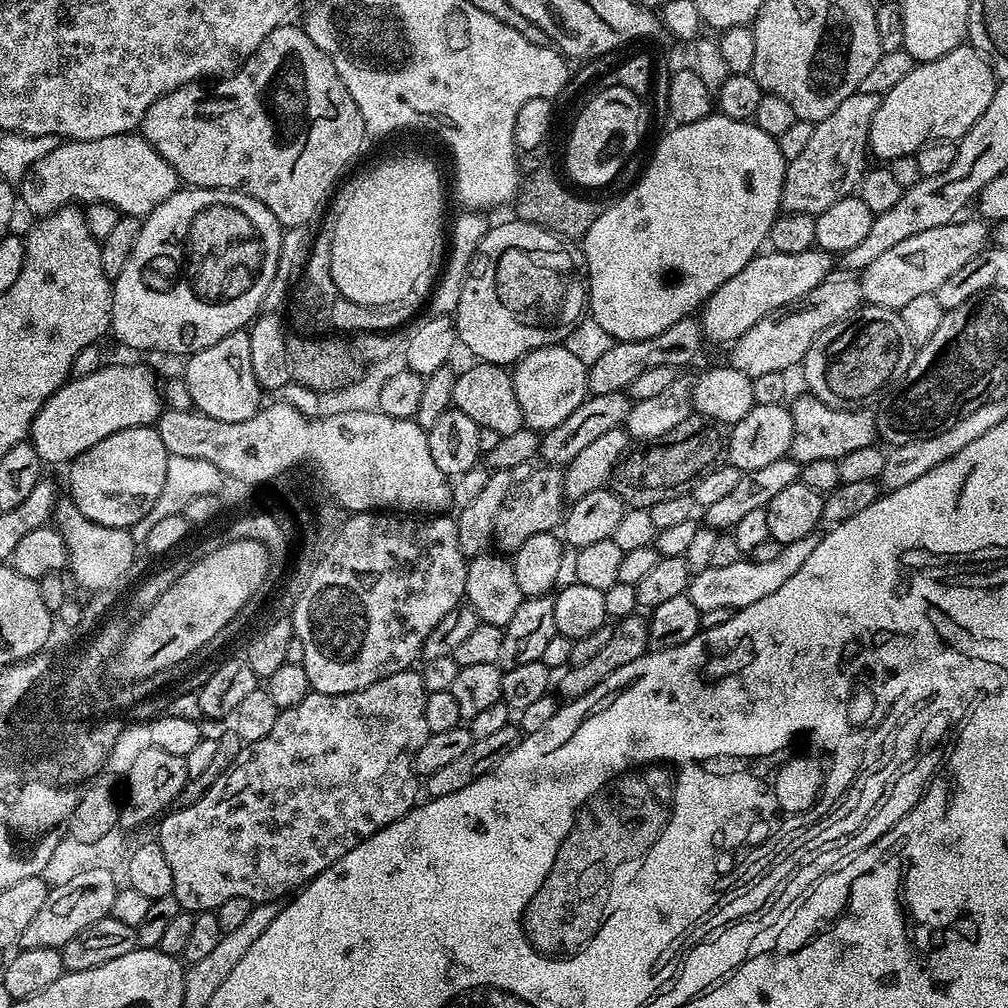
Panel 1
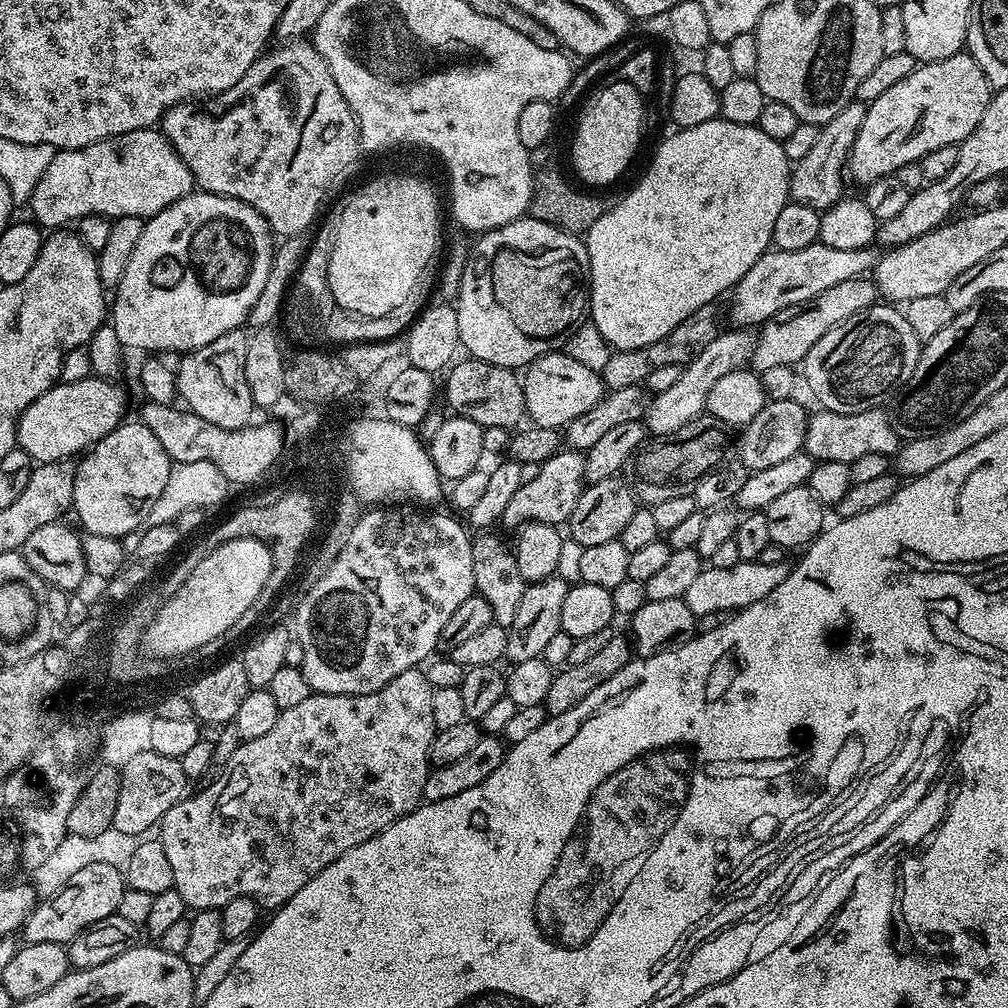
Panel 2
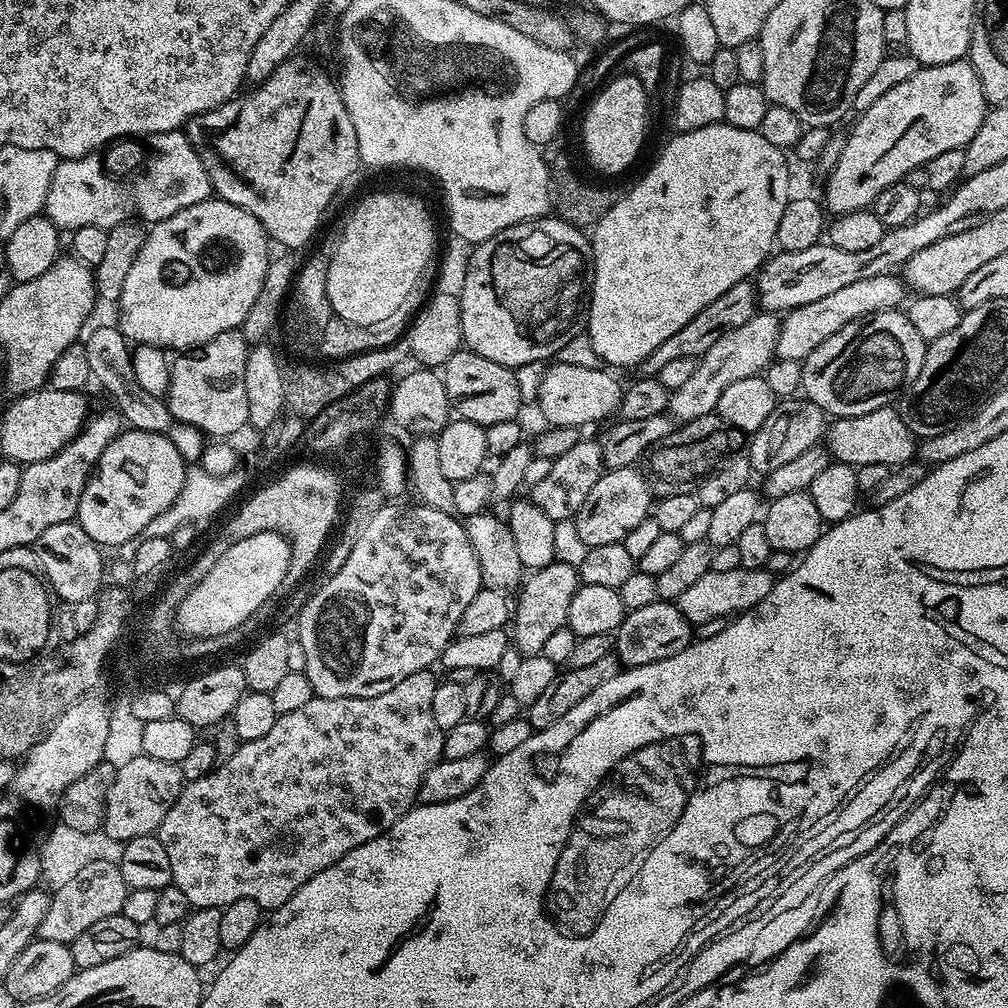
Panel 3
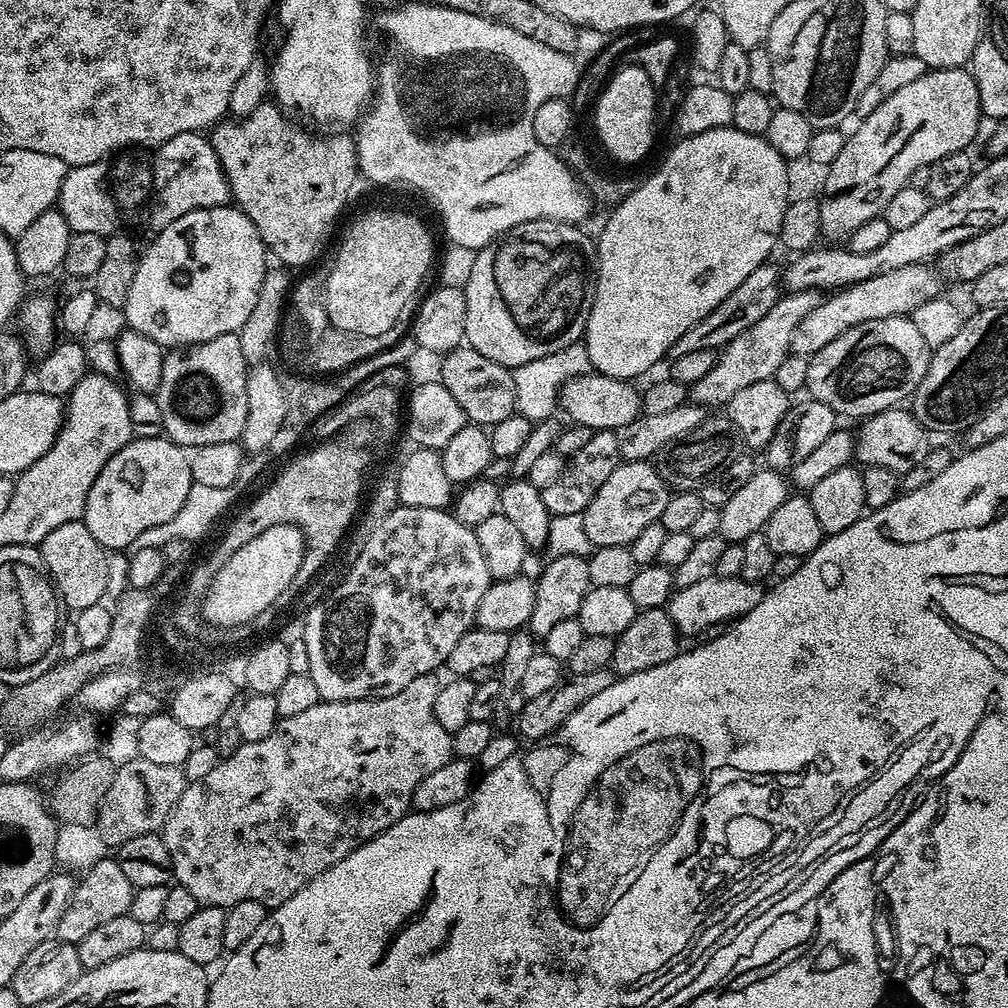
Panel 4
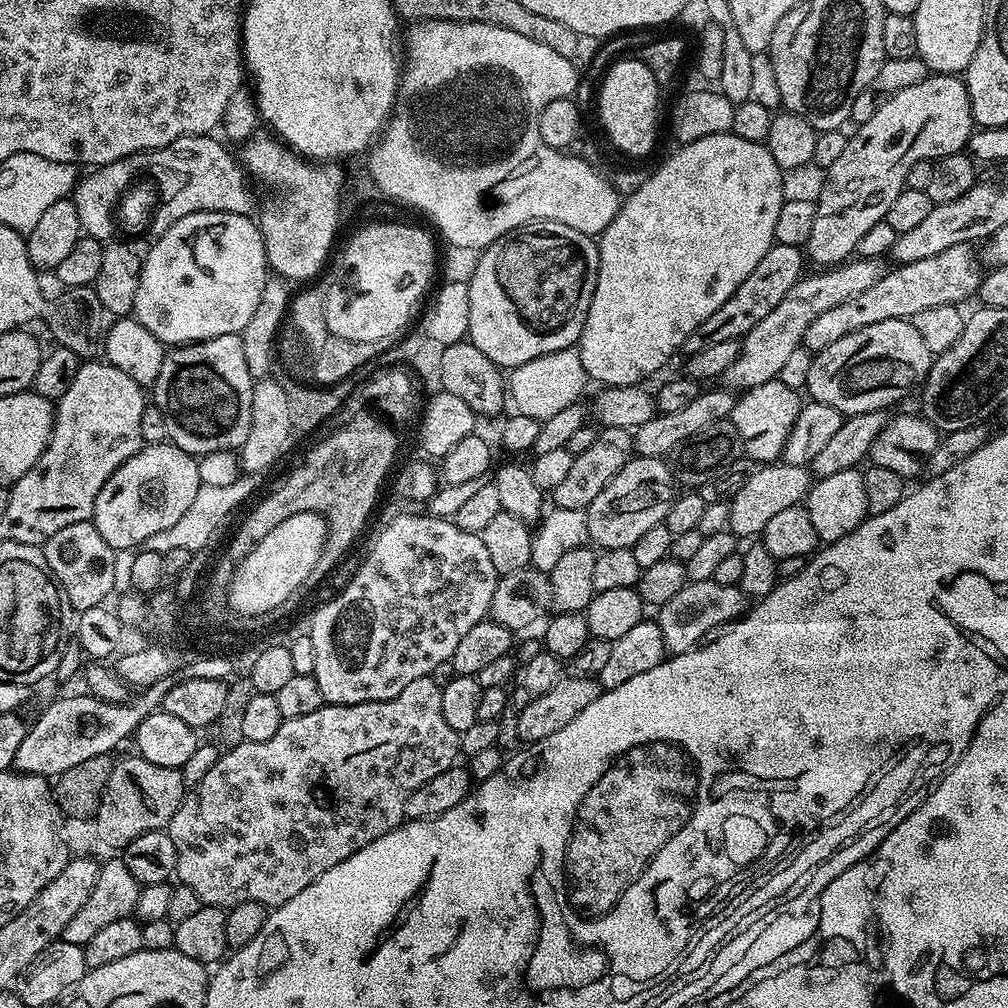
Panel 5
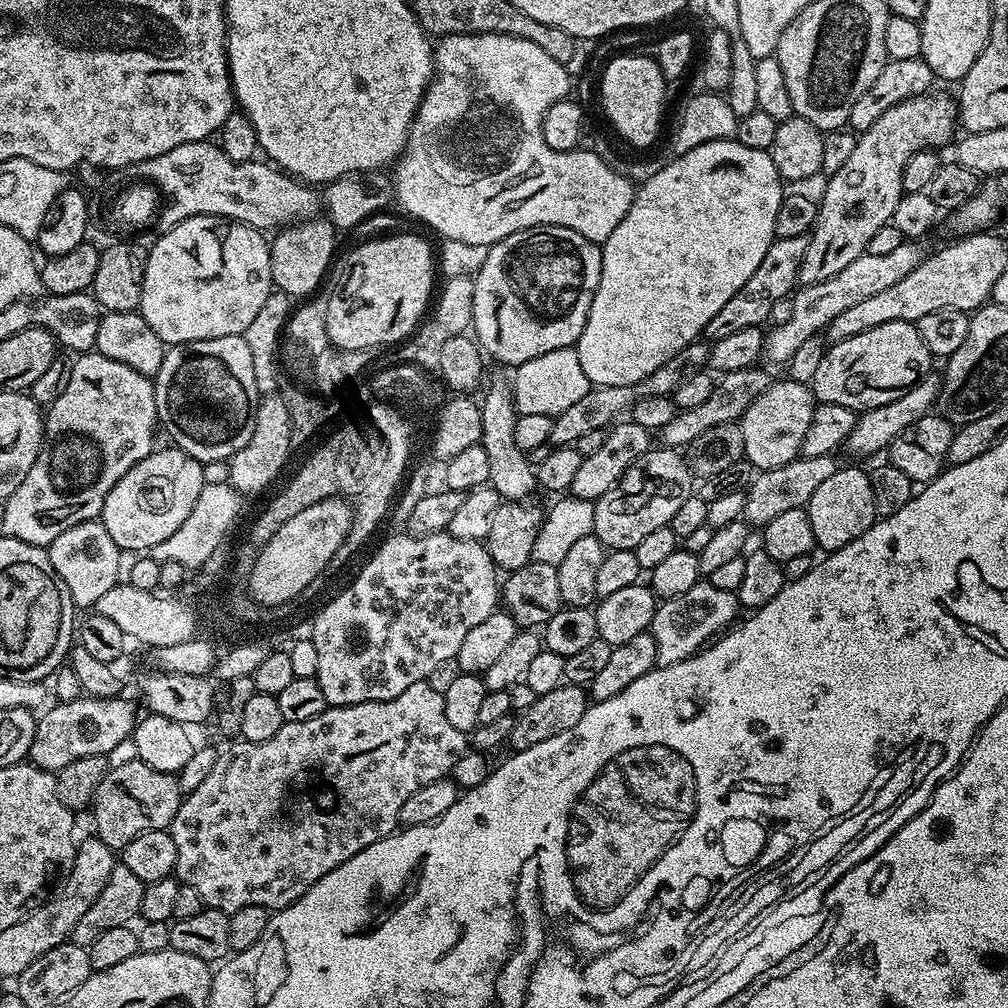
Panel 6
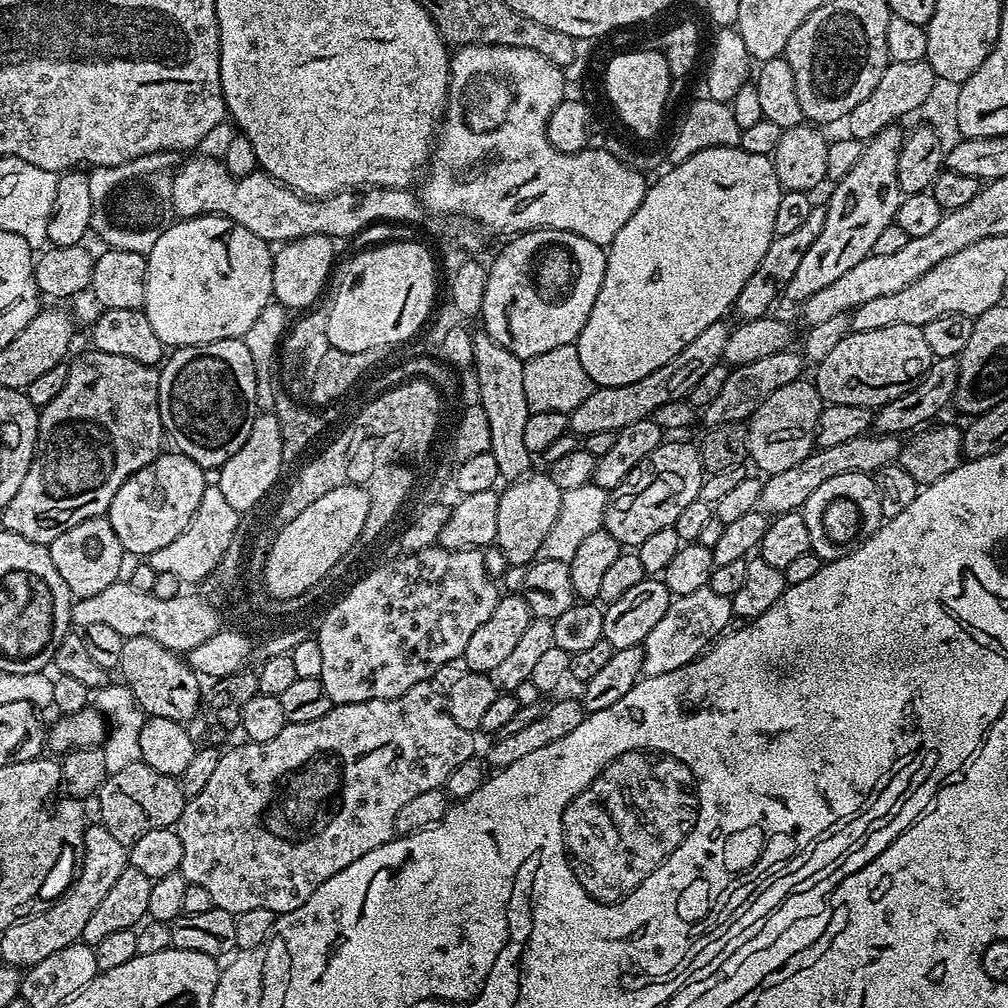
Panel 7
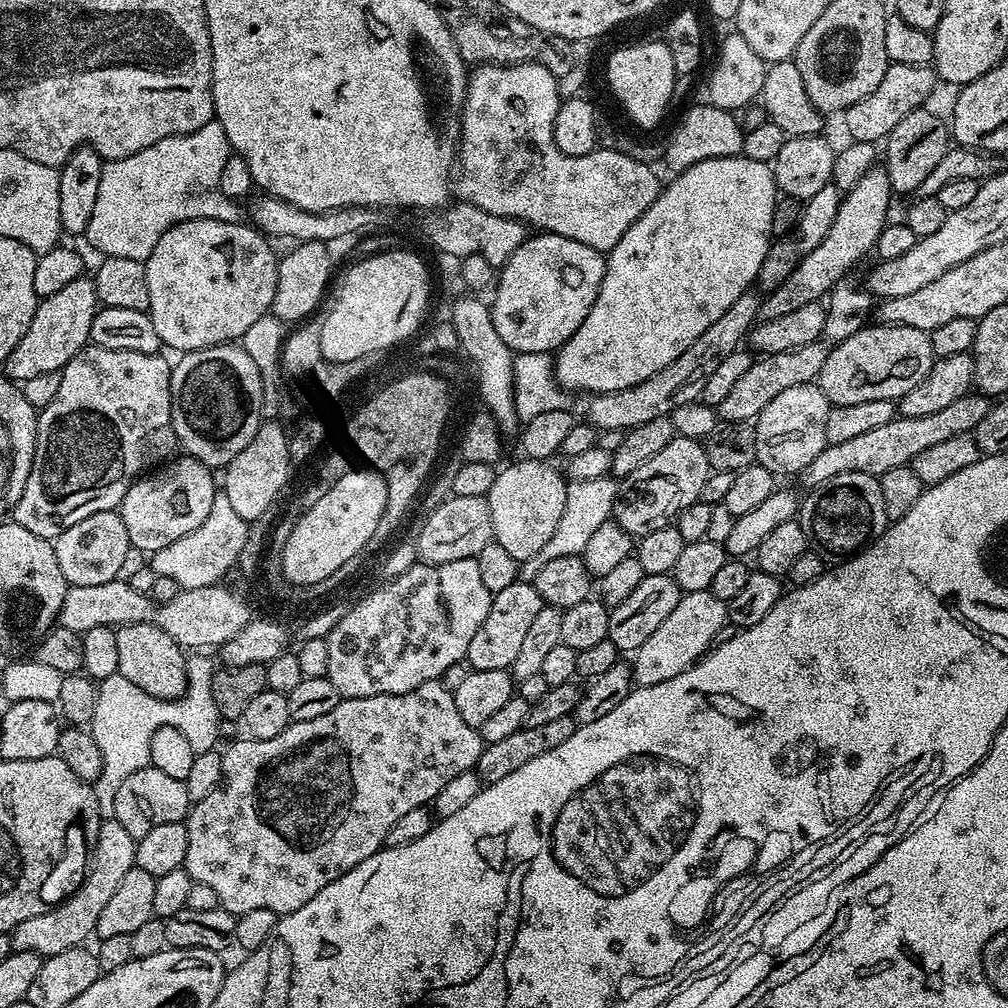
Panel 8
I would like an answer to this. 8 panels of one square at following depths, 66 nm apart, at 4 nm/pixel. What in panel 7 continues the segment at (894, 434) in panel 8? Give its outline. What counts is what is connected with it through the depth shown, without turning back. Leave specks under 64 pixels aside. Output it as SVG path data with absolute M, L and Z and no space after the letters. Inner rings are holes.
M865 434L858 438L850 438L839 446L816 448L798 466L790 466L790 470L773 472L762 483L760 508L768 514L794 512L803 509L806 498L822 486L830 478L847 472L867 472L875 474L882 466L899 461L902 440L899 435Z

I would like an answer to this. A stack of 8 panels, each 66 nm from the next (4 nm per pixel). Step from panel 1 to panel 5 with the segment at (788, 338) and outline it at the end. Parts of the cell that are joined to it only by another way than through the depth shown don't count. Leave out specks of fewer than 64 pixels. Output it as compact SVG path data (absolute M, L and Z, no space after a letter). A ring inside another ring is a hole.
M972 244L950 246L950 250L942 250L942 254L934 258L921 258L918 262L893 267L893 272L892 269L885 271L884 276L870 286L870 290L826 310L822 318L816 318L810 324L810 330L806 330L803 347L815 354L838 342L838 338L846 338L846 334L862 330L862 326L874 326L874 322L908 320L914 314L922 314L922 310L931 310L934 306L963 305L963 300L971 296L973 299L980 290L982 264L977 249L976 252L974 249Z

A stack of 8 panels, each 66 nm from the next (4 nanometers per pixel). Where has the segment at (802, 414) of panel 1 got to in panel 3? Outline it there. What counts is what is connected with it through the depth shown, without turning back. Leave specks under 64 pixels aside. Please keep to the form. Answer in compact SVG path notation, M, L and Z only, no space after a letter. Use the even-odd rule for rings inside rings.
M895 407L870 410L861 416L841 416L826 428L826 447L833 461L856 468L871 464L899 466L913 463L918 452L918 440L906 426Z

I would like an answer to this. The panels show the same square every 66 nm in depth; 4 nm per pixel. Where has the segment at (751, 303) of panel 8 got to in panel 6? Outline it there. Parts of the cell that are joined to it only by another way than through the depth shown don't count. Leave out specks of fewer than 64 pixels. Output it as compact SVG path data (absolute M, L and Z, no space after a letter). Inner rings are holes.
M697 342L686 346L670 362L660 364L654 374L642 378L642 382L630 386L594 386L574 406L562 410L553 419L553 430L551 443L556 446L572 446L578 438L587 434L590 430L611 429L621 418L627 417L638 401L651 396L671 397L676 387L680 385L687 376L693 376L695 372L701 371L708 363L709 345L704 342ZM705 344L705 345L704 345Z

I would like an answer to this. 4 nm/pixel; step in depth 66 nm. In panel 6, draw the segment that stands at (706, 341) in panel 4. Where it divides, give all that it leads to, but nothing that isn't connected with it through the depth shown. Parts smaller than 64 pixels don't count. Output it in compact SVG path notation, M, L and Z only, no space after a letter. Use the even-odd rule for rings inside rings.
M808 236L773 240L770 250L766 250L766 258L762 258L762 266L758 266L758 270L750 274L746 286L742 286L742 290L738 290L738 294L734 294L734 298L730 298L730 302L726 302L726 306L722 306L722 310L710 318L704 327L704 336L715 342L730 334L738 334L738 330L760 328L763 320L775 310L776 303L784 299L787 301L793 295L800 279L802 258L806 258L807 245Z

